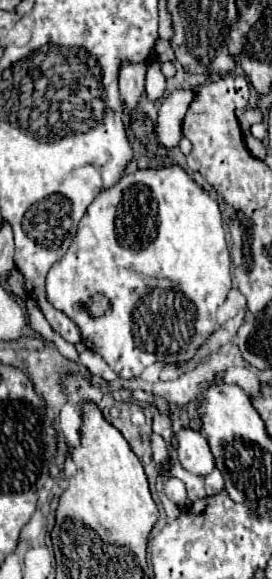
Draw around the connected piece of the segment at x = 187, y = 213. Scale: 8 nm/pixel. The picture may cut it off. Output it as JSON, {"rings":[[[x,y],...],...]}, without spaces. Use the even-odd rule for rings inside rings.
{"rings":[[[173,164],[173,166],[163,166],[163,168],[145,168],[145,170],[137,170],[135,174],[127,174],[123,176],[117,186],[111,186],[109,190],[103,190],[87,208],[85,216],[79,222],[77,234],[69,246],[69,250],[65,252],[65,258],[61,258],[61,262],[55,262],[53,268],[47,274],[47,298],[49,302],[63,310],[81,330],[81,340],[83,344],[97,352],[99,356],[103,356],[103,360],[125,380],[133,380],[139,378],[141,372],[163,360],[163,362],[185,362],[191,360],[195,350],[207,340],[207,336],[217,328],[217,308],[225,302],[227,292],[231,290],[231,258],[229,258],[229,250],[227,250],[227,242],[225,242],[225,230],[223,230],[223,218],[221,218],[221,210],[217,200],[211,198],[211,194],[207,190],[203,190],[181,166]],[[93,294],[103,294],[109,300],[109,310],[99,316],[99,318],[91,318],[89,314],[81,312],[81,308],[77,308],[79,302],[83,302],[83,298],[91,298]]]}

